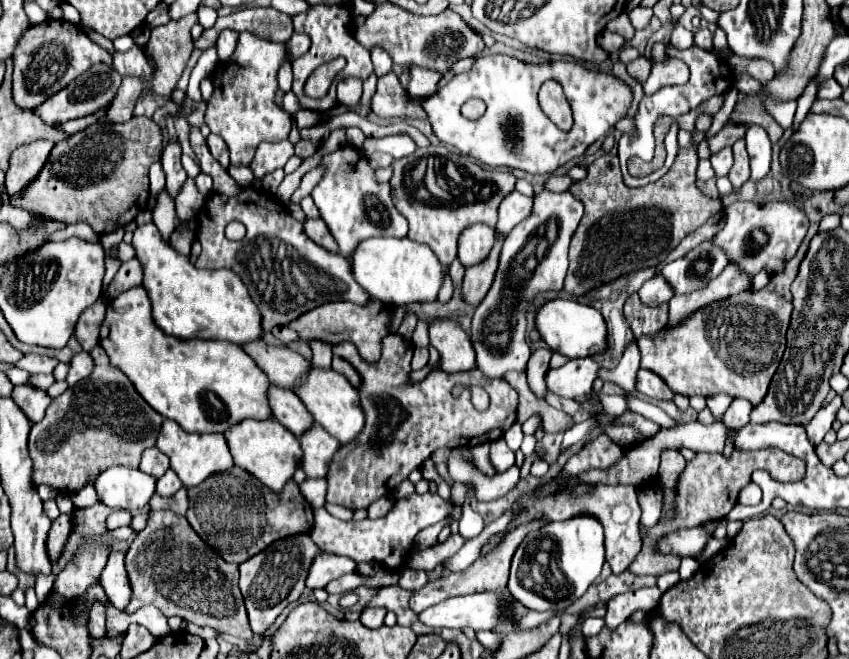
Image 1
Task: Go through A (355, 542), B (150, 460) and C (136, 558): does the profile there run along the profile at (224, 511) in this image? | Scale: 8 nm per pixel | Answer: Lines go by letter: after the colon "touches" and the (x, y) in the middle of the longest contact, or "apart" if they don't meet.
A: touches (313, 519)
B: apart
C: touches (207, 543)

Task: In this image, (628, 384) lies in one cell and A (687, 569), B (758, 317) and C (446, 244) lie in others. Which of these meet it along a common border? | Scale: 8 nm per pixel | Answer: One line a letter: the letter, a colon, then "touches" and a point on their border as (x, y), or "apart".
A: apart
B: touches (639, 353)
C: apart

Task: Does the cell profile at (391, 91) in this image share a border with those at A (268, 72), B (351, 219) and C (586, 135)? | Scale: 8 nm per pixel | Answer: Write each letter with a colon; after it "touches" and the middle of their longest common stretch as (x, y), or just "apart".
A: apart
B: apart
C: touches (424, 108)

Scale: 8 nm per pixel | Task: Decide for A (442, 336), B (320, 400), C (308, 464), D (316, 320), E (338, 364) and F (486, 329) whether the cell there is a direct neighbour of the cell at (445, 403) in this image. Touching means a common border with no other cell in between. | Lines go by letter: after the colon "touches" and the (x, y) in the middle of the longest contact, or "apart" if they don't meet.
A: touches (455, 372)
B: touches (364, 418)
C: touches (332, 460)
D: touches (359, 351)
E: touches (352, 365)
F: touches (487, 375)

